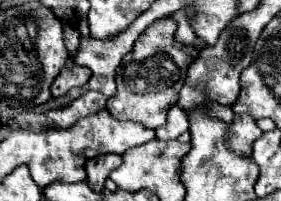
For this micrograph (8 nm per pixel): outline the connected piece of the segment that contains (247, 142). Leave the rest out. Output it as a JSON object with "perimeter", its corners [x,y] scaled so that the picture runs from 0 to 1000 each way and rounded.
{"perimeter":[[[836,577],[836,597],[815,617],[808,657],[808,736],[822,736],[851,776],[893,776],[900,706],[929,677],[936,657],[907,617],[893,577]]]}

